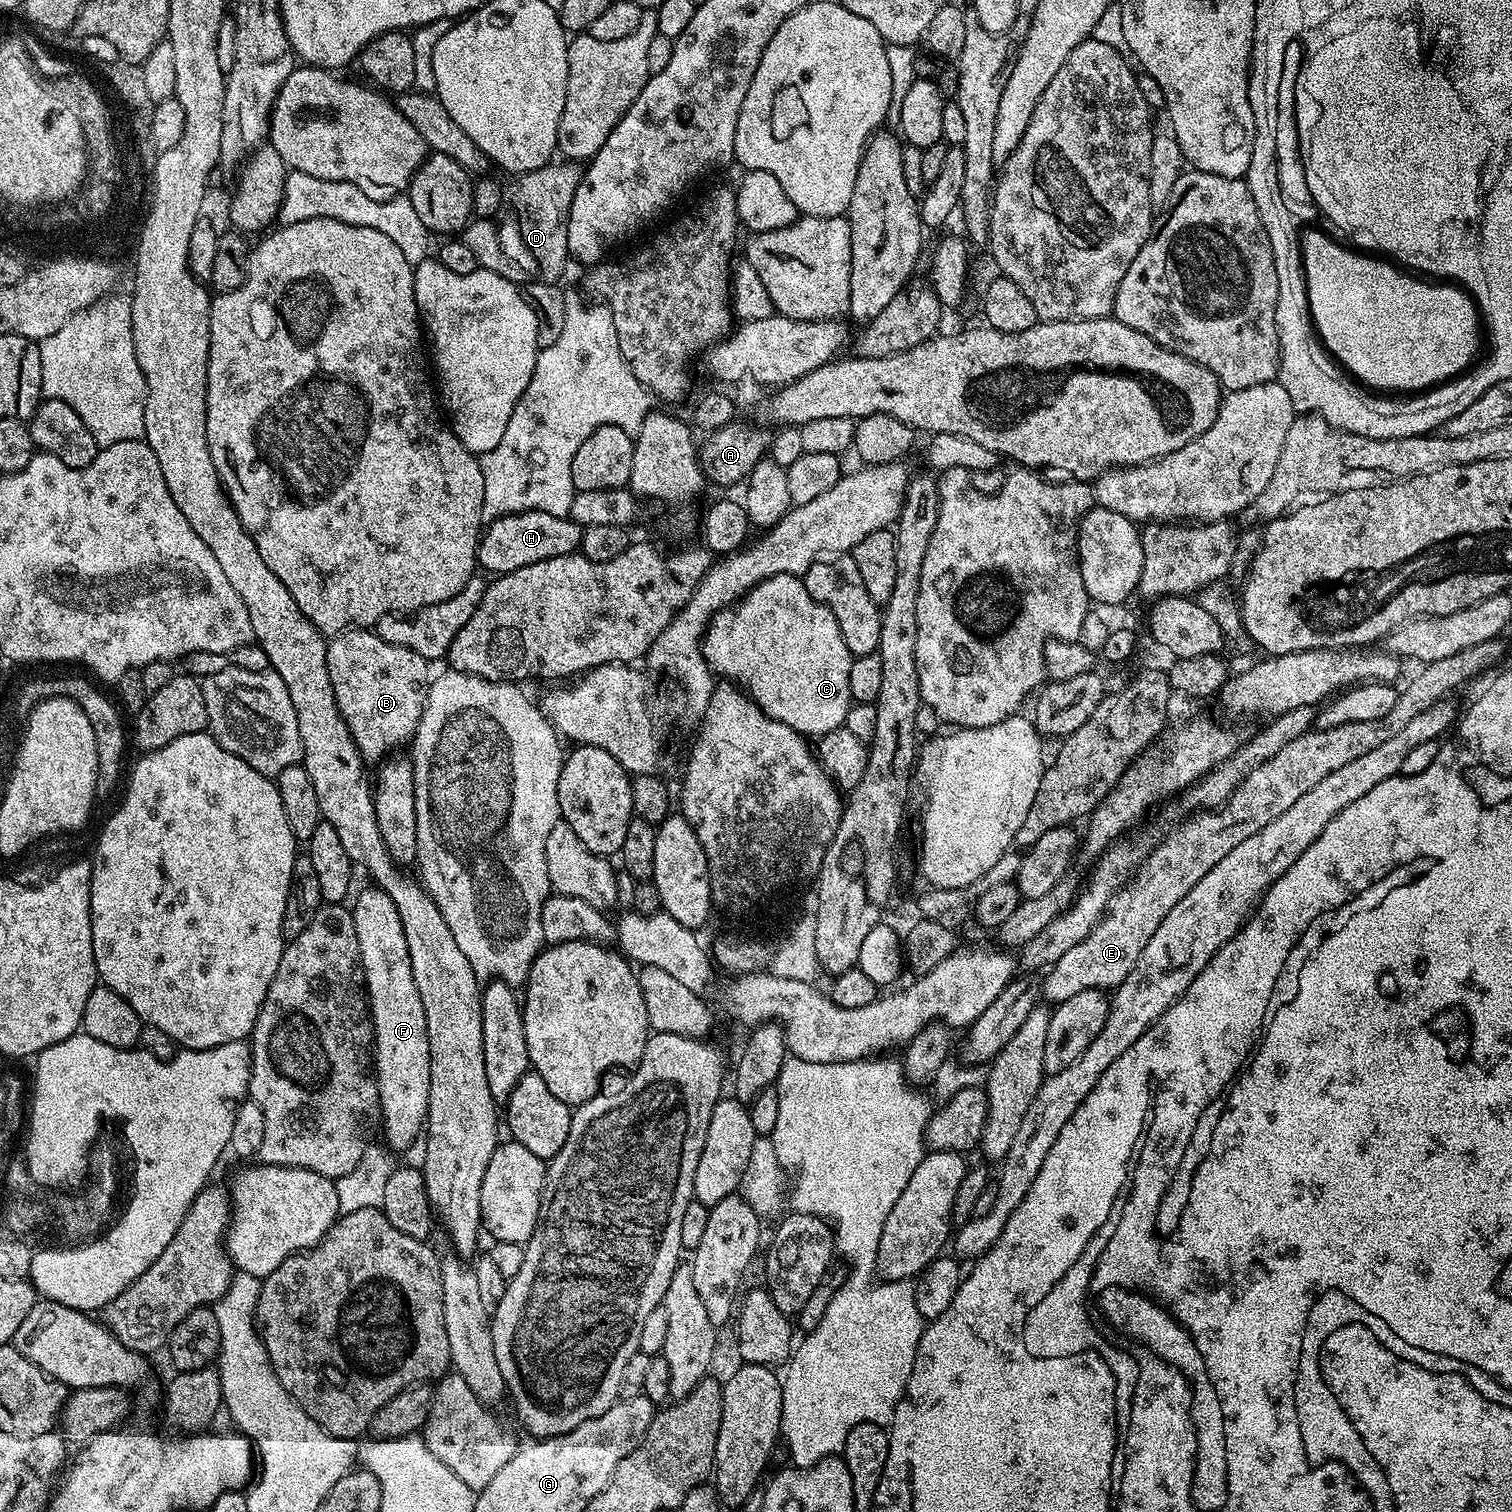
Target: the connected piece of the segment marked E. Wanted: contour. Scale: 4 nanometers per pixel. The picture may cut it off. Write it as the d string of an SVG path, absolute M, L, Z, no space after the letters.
M1500 638L1490 642L1480 642L1470 650L1460 650L1450 658L1441 658L1439 662L1423 665L1419 669L1421 672L1402 688L1398 702L1394 702L1394 707L1382 718L1374 718L1374 722L1342 722L1342 726L1316 728L1302 734L1301 737L1287 743L1274 758L1270 758L1269 761L1251 770L1250 774L1246 774L1245 780L1233 790L1232 796L1225 804L1215 810L1200 810L1189 815L1187 817L1189 820L1182 821L1160 845L1156 844L1151 849L1144 863L1113 894L1107 911L1090 930L1090 934L1087 934L1082 942L1071 947L1056 964L1043 973L1043 999L1045 1001L1048 999L1047 1003L1055 1006L1066 1002L1066 998L1074 998L1074 994L1082 994L1082 990L1115 990L1122 982L1126 982L1126 974L1134 970L1134 962L1138 962L1146 942L1150 942L1150 937L1154 935L1154 930L1158 930L1162 918L1166 918L1166 914L1170 914L1170 910L1174 910L1174 906L1178 906L1178 902L1182 902L1182 898L1186 898L1186 894L1190 894L1190 890L1194 890L1194 886L1198 886L1198 882L1202 882L1202 878L1206 878L1206 874L1210 874L1210 870L1214 870L1214 866L1218 866L1218 862L1222 862L1222 858L1226 858L1230 850L1234 850L1234 846L1246 842L1250 834L1258 834L1263 828L1270 826L1270 822L1274 822L1278 814L1283 814L1287 808L1294 806L1294 802L1298 802L1298 798L1302 798L1302 794L1306 794L1306 790L1310 790L1317 782L1322 782L1326 774L1347 766L1369 750L1378 750L1378 746L1383 746L1387 740L1394 738L1394 734L1399 734L1415 716L1422 714L1422 710L1430 710L1430 706L1451 697L1453 695L1451 692L1455 688L1467 680L1474 679L1475 676L1482 675L1487 668L1494 667L1504 656L1504 642Z

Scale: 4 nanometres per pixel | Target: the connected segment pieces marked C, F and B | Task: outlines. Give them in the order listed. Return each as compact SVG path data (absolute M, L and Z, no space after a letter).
M778 574L755 584L748 595L724 608L704 631L704 657L717 677L747 691L752 701L770 718L790 726L805 738L819 738L844 727L844 719L854 701L850 694L850 666L853 656L846 650L838 618L822 602L810 598L803 579Z
M368 886L365 892L357 891L356 904L351 905L352 917L354 918L354 930L358 930L358 946L360 947L360 961L364 967L364 987L368 989L368 1002L370 1005L370 1011L372 1014L372 1027L374 1029L374 1071L376 1074L376 1081L378 1082L378 1098L380 1099L380 1111L382 1113L382 1136L384 1136L388 1141L386 1141L387 1147L392 1150L397 1150L396 1148L404 1148L407 1144L412 1144L421 1139L422 1133L426 1128L426 1121L428 1118L428 1099L430 1098L430 1038L426 1034L426 1010L422 1010L422 998L418 998L418 986L414 986L414 970L410 970L410 950L406 950L406 934L404 933L404 927L402 926L402 918L398 918L398 906L394 906L394 902L390 898L390 894L386 894L381 888L375 886Z
M352 628L349 632L340 632L327 641L326 666L330 670L330 684L334 686L334 696L338 710L358 746L365 761L383 761L409 743L416 735L416 727L422 718L424 703L428 697L429 661L424 660L414 650L394 646L386 642L372 628Z

